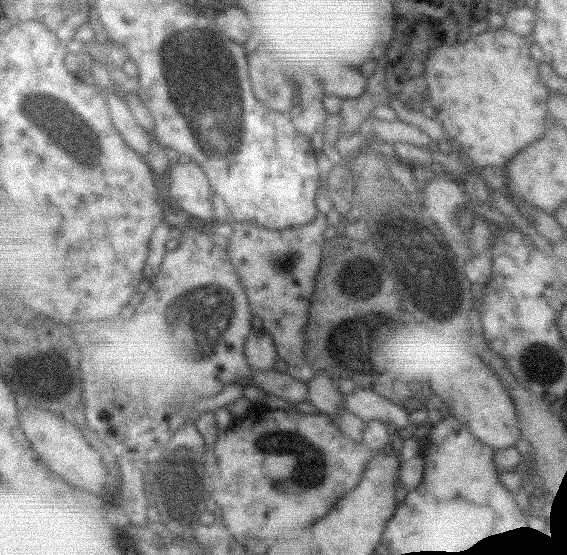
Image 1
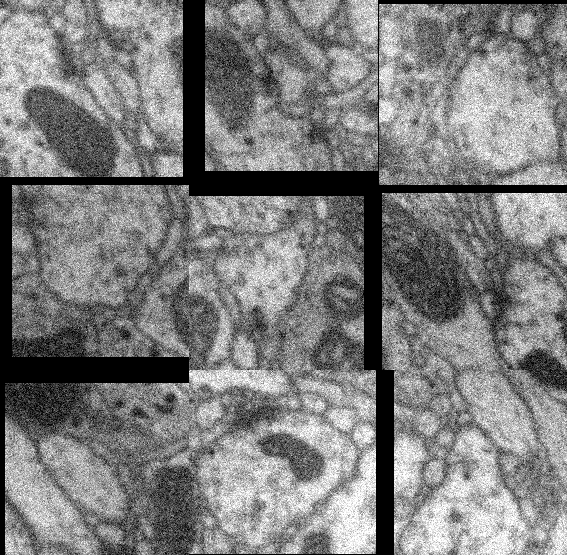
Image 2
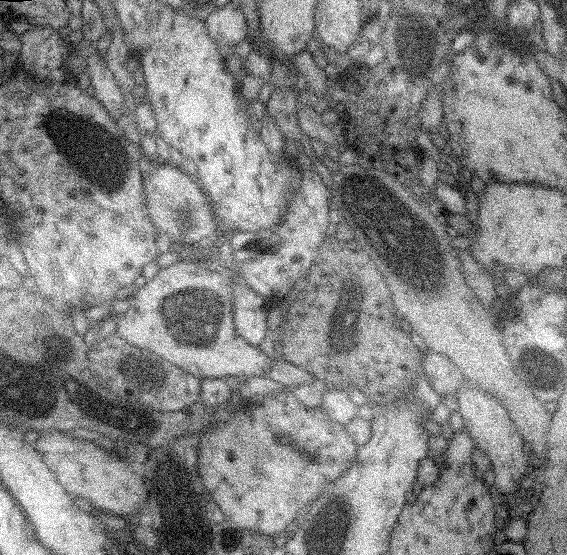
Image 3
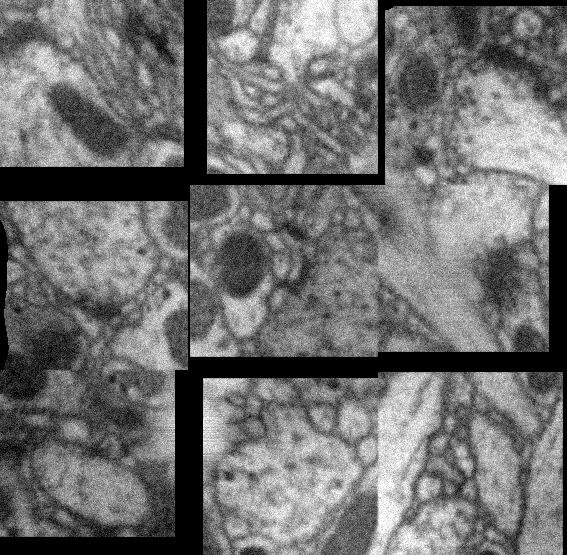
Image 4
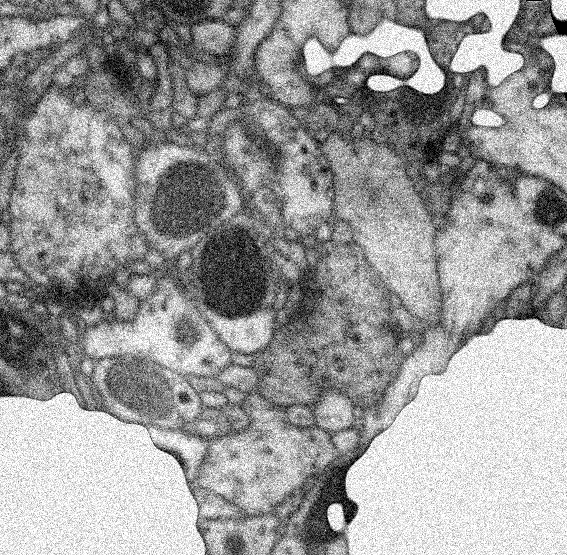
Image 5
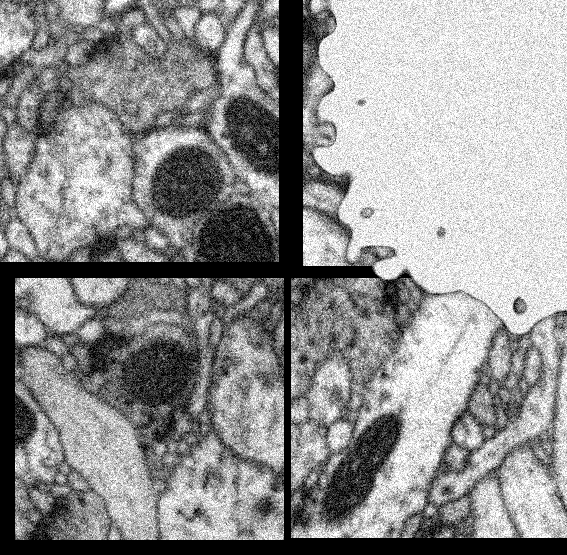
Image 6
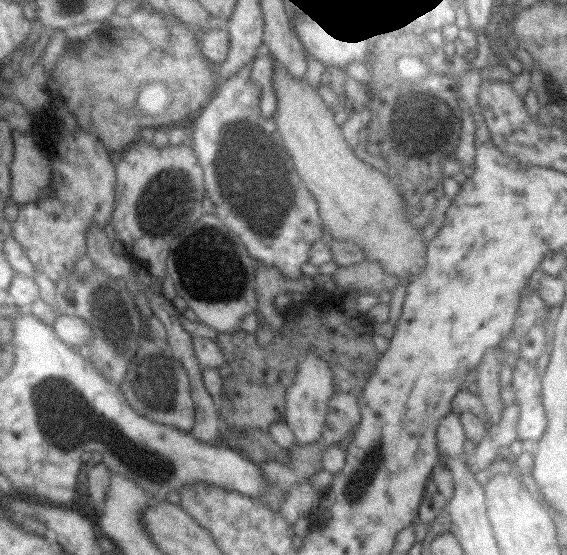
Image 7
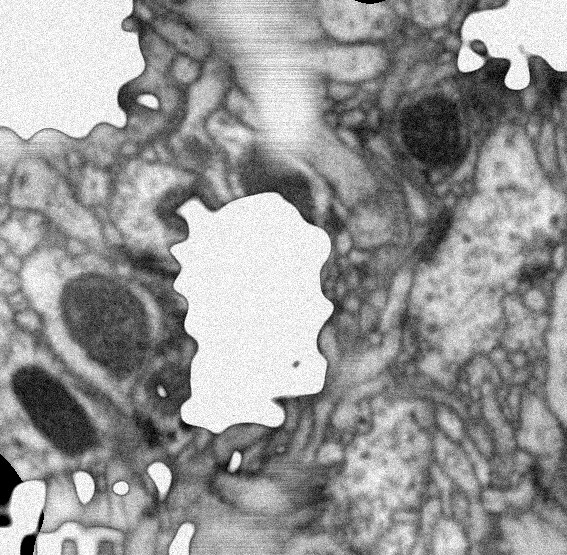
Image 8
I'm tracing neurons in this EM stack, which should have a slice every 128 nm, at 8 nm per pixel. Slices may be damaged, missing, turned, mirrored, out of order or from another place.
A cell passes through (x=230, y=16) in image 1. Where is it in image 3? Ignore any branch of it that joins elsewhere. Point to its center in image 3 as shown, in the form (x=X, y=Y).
(x=229, y=26)

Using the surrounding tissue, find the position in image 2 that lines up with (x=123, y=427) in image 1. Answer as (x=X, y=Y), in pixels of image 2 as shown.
(x=128, y=440)

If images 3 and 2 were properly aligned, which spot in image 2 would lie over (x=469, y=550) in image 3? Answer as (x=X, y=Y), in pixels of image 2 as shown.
(x=487, y=554)

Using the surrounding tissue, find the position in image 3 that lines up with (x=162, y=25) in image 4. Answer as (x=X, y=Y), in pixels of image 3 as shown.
(x=171, y=32)

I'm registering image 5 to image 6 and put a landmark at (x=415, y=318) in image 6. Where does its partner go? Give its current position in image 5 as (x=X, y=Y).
(x=410, y=338)

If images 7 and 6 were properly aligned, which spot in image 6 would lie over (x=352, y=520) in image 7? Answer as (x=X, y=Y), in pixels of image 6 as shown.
(x=347, y=507)

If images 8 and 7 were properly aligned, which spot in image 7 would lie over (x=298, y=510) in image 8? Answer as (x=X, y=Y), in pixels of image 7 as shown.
(x=313, y=514)

